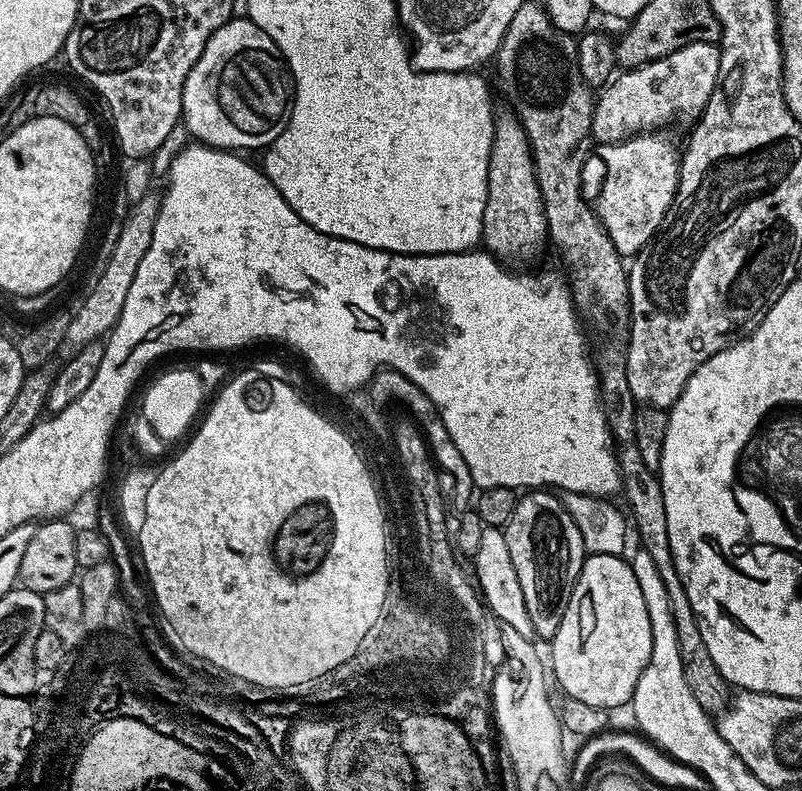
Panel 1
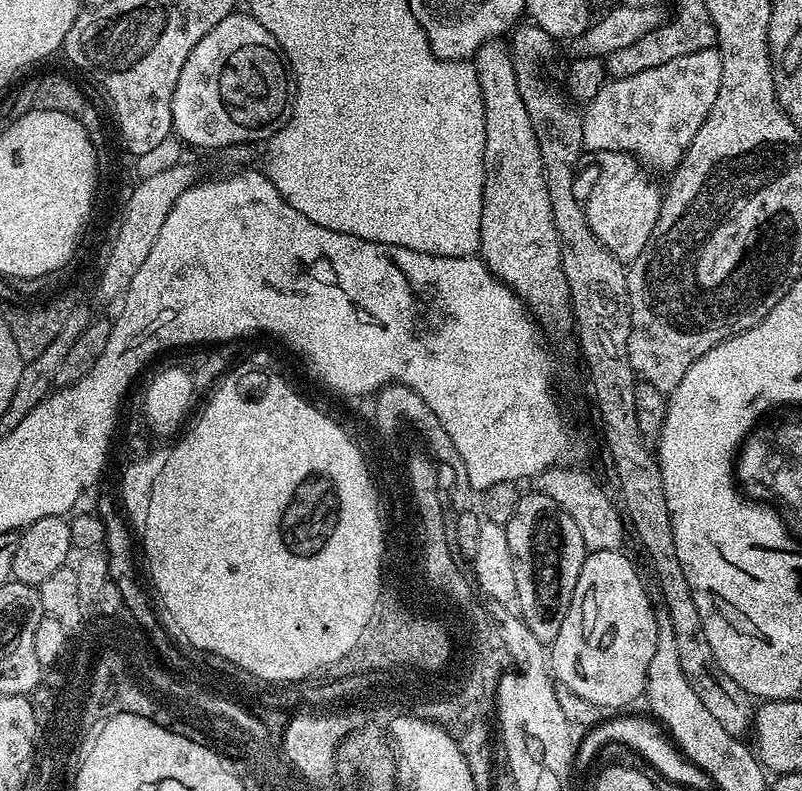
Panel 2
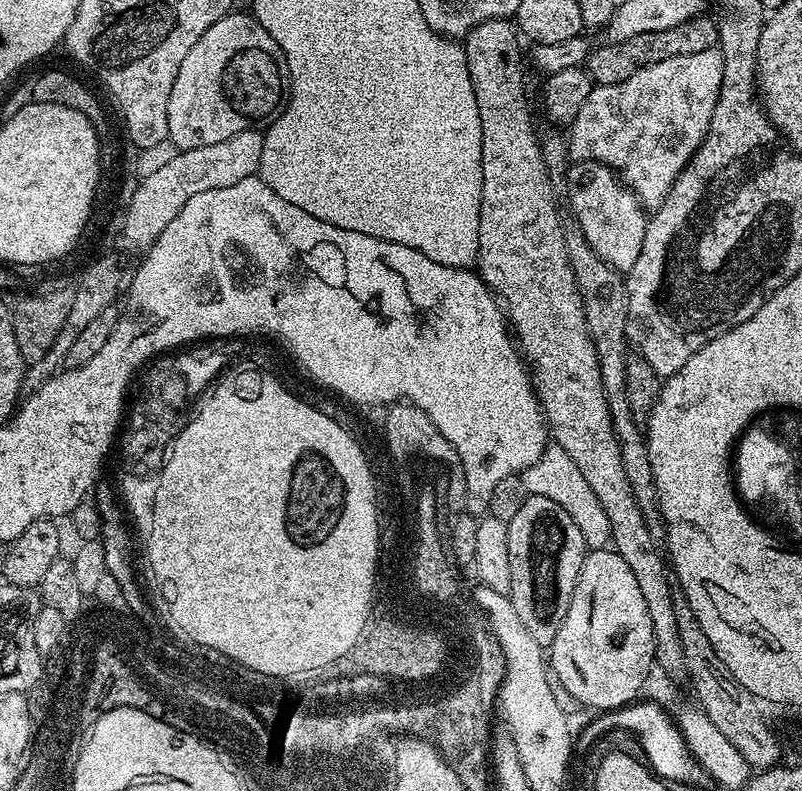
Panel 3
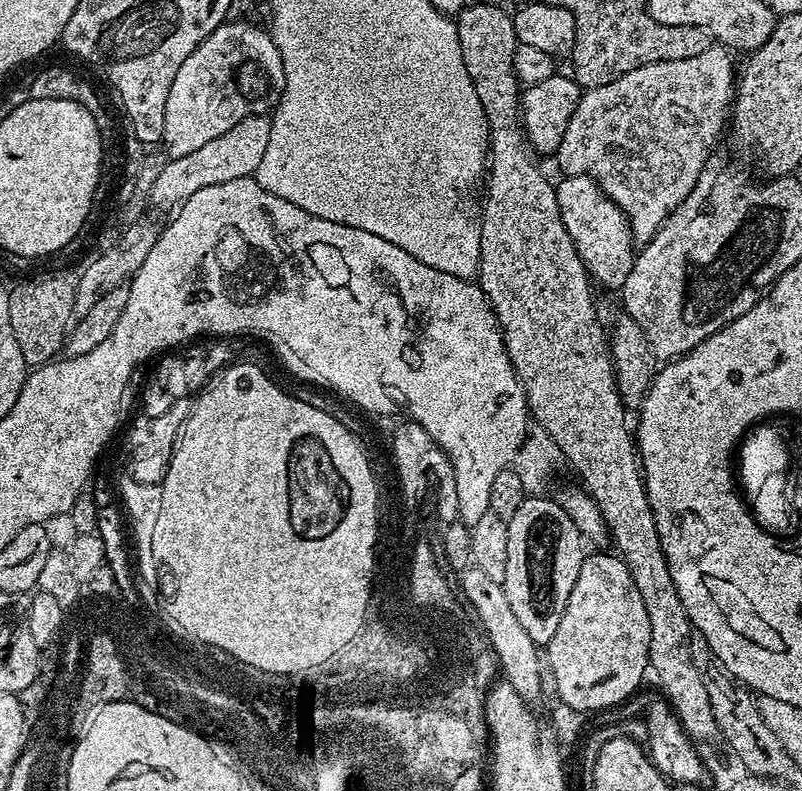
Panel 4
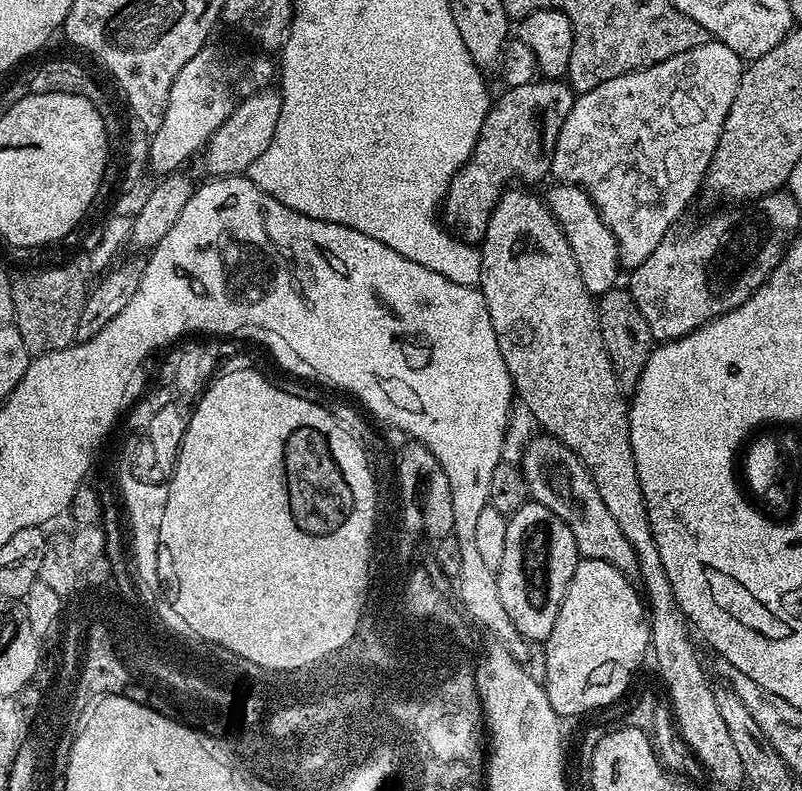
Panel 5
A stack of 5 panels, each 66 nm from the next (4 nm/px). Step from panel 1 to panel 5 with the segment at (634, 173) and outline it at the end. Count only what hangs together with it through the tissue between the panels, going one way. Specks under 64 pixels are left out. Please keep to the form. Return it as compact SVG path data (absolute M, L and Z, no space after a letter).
M553 183L553 188L546 195L548 209L552 211L553 218L560 224L564 236L570 242L570 250L578 262L578 270L586 282L586 290L592 293L593 297L599 298L611 288L617 287L616 280L622 273L620 263L620 251L616 245L614 234L606 226L606 222L598 214L594 202L584 189L576 184Z

